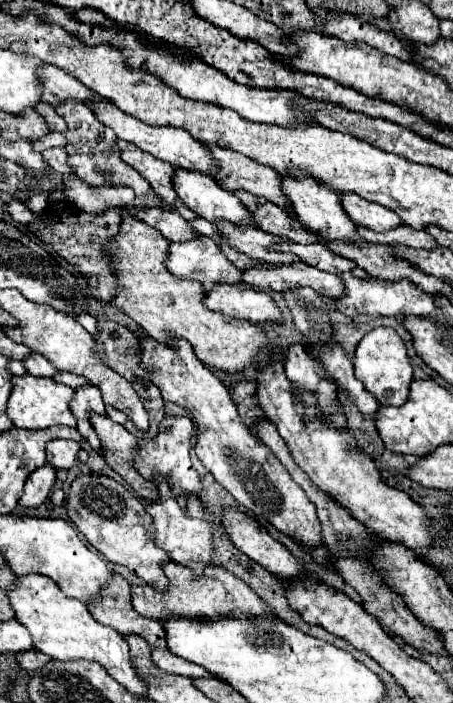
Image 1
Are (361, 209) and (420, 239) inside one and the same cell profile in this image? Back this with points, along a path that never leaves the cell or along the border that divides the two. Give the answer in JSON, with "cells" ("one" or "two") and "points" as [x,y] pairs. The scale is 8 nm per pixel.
{"cells":"two","points":[[357,226],[362,226],[366,229],[371,229],[373,232],[376,233],[385,233],[386,231],[397,229],[400,225],[403,224]]}

